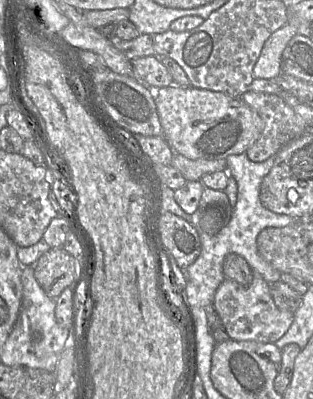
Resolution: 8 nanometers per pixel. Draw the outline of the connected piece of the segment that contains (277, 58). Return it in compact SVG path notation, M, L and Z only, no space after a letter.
M286 24L267 39L253 68L254 79L275 79L281 74L282 53L296 34L297 29Z

